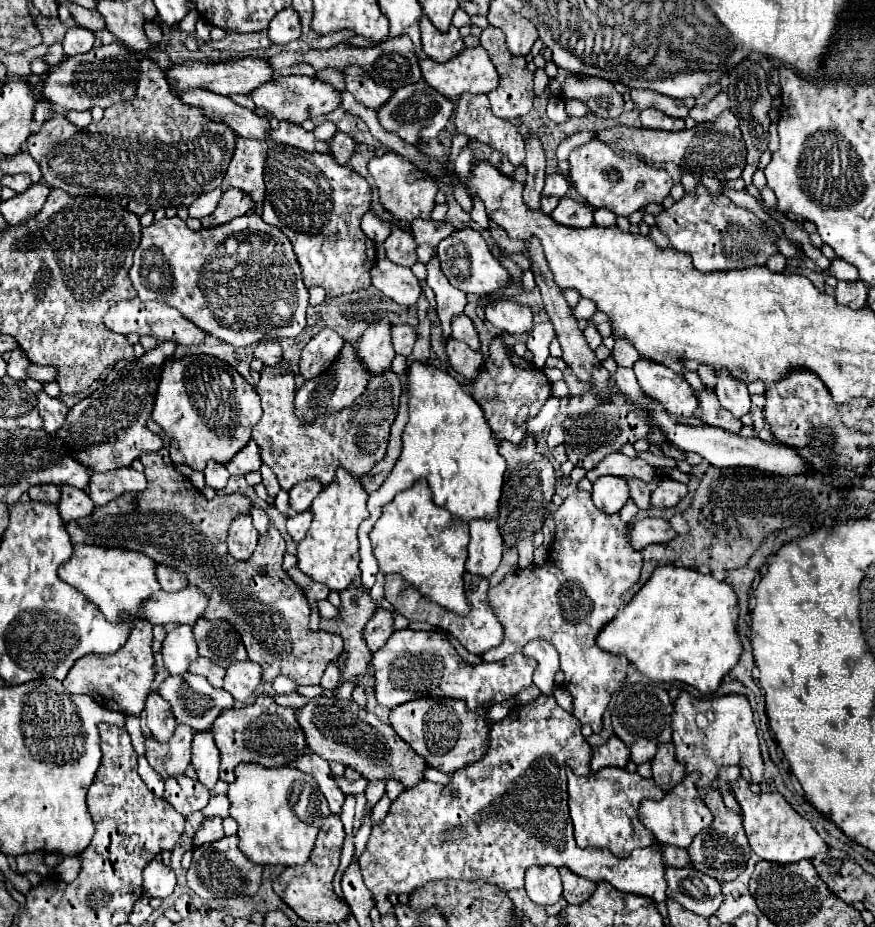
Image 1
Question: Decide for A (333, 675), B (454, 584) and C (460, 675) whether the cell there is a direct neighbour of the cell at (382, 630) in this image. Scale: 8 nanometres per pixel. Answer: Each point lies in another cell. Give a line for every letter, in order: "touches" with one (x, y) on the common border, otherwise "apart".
A: apart
B: apart
C: touches (385, 643)

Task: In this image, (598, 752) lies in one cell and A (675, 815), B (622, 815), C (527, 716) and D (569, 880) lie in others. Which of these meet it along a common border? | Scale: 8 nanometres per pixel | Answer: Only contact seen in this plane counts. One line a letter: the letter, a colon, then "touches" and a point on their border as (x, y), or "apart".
A: apart
B: touches (609, 766)
C: touches (590, 760)
D: apart

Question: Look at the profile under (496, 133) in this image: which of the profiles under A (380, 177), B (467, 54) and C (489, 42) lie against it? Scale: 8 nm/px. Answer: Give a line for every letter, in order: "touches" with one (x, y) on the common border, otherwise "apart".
A: apart
B: touches (471, 94)
C: touches (493, 112)

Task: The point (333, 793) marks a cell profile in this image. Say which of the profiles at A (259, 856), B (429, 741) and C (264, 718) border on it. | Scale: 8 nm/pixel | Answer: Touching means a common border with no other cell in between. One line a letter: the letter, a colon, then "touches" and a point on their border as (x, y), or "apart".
A: touches (317, 785)
B: apart
C: touches (298, 755)

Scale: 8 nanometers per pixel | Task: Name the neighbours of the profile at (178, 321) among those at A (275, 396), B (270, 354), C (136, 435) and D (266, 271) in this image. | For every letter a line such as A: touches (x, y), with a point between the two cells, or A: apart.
A: apart
B: apart
C: touches (170, 339)
D: touches (176, 310)

